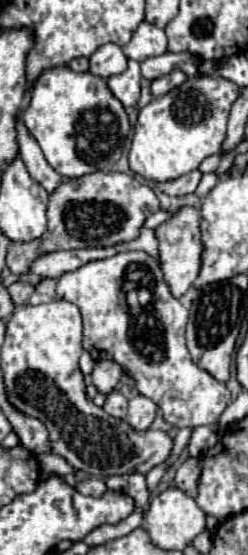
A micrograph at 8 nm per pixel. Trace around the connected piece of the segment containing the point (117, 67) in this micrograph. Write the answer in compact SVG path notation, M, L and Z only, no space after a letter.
M106 43L90 57L90 73L108 79L112 75L122 73L126 67L126 61L128 59L122 47L118 47L116 43Z

